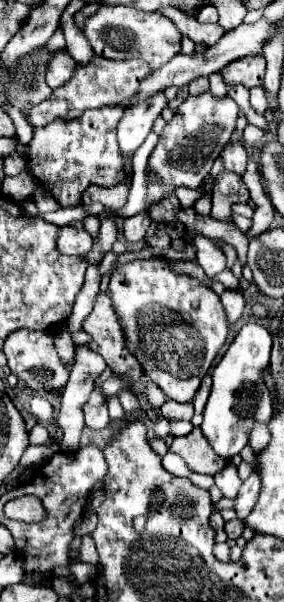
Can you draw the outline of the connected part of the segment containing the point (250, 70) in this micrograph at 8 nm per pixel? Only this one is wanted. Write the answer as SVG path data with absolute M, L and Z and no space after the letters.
M259 54L259 56L247 56L243 60L235 60L227 64L227 68L221 68L219 74L223 76L227 88L237 84L243 84L245 88L261 86L265 74L265 58Z

